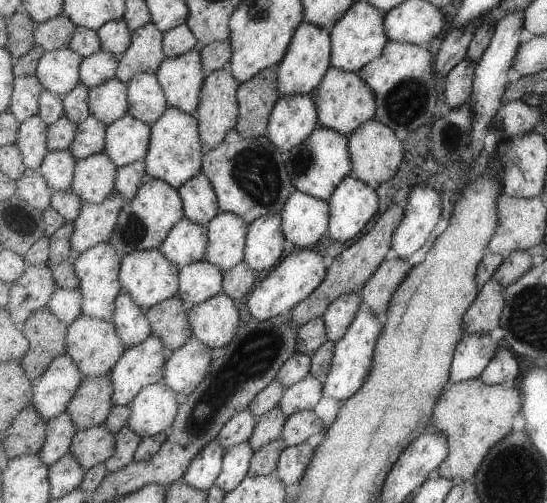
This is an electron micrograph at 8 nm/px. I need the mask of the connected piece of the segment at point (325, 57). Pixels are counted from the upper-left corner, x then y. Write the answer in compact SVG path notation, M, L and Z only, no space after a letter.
M304 21L296 29L295 37L292 39L284 60L276 66L279 74L279 89L282 96L298 96L313 93L323 81L324 75L331 69L332 49L331 31Z

